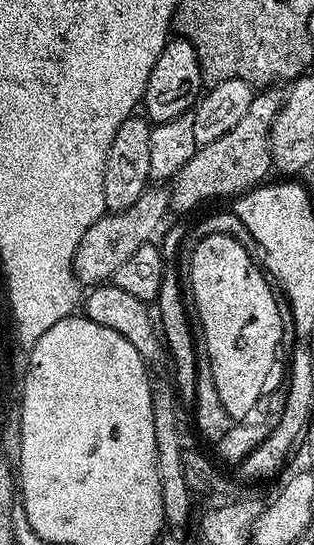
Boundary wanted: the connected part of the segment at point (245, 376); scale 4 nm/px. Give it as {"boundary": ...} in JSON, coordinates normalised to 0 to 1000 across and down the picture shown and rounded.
{"boundary":[[[710,428],[653,433],[621,451],[602,523],[618,532],[621,560],[646,593],[672,692],[685,692],[697,736],[710,736],[732,771],[780,769],[815,750],[844,701],[882,666],[882,640],[898,635],[873,528],[847,499],[799,479],[761,442]]]}

